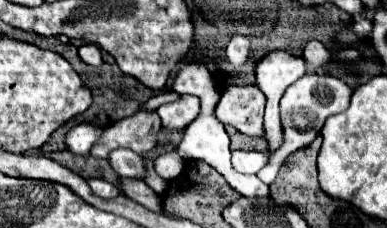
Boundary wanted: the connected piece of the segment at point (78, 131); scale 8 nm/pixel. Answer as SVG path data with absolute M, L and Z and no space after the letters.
M78 124L74 126L68 136L66 136L66 146L68 150L76 152L76 154L88 154L92 144L96 142L96 138L100 138L104 128L94 126L94 124Z

